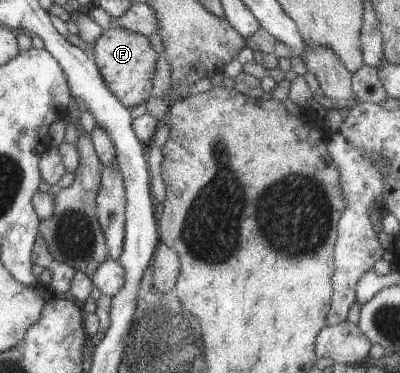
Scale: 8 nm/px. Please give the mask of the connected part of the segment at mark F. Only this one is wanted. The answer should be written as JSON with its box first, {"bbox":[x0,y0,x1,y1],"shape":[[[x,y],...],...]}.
{"bbox":[90,26,155,109],"shape":[[[109,26],[107,29],[102,29],[102,33],[95,39],[90,55],[107,90],[125,108],[131,109],[144,103],[150,96],[153,74],[155,74],[155,52],[146,36]]]}

